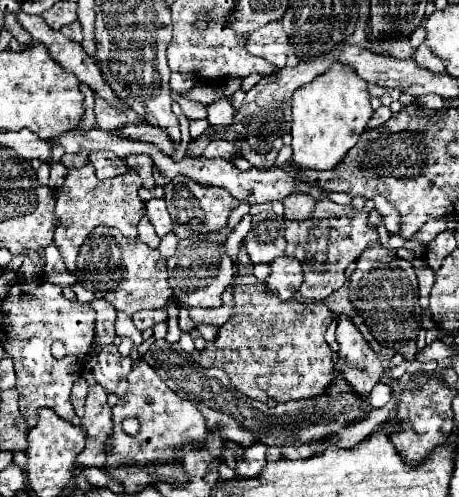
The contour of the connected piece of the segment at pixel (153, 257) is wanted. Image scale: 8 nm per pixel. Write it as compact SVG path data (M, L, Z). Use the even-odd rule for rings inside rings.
M92 229L80 247L76 263L76 277L84 289L92 291L96 299L110 301L118 311L128 315L142 309L164 309L168 301L174 301L174 293L168 285L166 261L160 253L138 239L126 239L118 229Z

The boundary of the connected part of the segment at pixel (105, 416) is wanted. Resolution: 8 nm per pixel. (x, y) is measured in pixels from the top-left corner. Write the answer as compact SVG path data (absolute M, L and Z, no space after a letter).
M94 385L88 391L84 417L82 417L82 429L86 431L86 447L76 457L76 467L106 467L106 449L108 439L112 435L112 411L106 403L108 393Z

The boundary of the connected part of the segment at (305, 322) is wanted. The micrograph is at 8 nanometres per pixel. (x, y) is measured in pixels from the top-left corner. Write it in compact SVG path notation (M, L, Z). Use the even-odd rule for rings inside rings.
M242 245L242 251L240 251L240 255L238 255L238 263L240 263L240 273L238 273L236 283L234 283L234 309L232 309L232 315L230 315L230 319L220 327L218 337L216 337L204 351L194 351L194 353L192 353L192 361L198 363L200 367L220 367L220 369L224 369L224 371L228 373L230 381L234 383L234 387L236 387L238 391L242 391L244 395L248 395L250 399L260 399L260 401L264 401L264 395L272 395L272 399L286 403L286 401L312 399L312 397L324 395L326 389L334 383L334 353L332 353L332 349L328 347L328 343L324 341L324 333L326 333L326 329L328 329L330 323L332 323L332 313L330 313L330 309L328 309L324 303L306 305L306 303L298 303L298 301L280 301L278 297L268 295L266 289L264 289L264 283L258 281L252 273L248 273L248 267L254 267L254 265L248 261L248 255L244 253L244 245Z

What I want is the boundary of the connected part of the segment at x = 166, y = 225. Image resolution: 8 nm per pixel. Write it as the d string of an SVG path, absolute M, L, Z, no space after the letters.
M152 199L152 201L148 201L146 203L146 217L154 225L158 237L164 237L166 233L172 231L172 221L170 221L170 215L168 215L164 199Z

